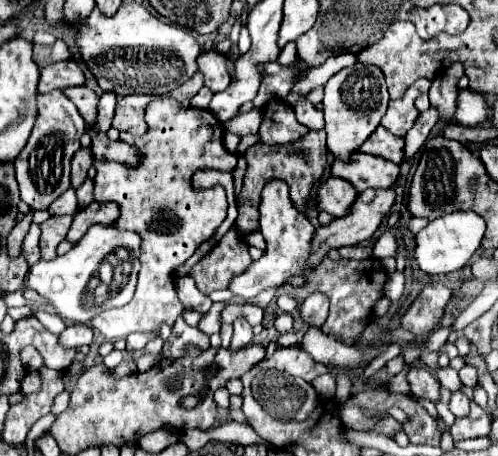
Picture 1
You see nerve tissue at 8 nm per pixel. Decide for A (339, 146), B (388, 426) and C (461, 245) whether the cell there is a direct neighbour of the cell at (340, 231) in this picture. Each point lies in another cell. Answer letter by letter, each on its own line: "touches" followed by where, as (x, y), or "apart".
A: apart
B: apart
C: apart

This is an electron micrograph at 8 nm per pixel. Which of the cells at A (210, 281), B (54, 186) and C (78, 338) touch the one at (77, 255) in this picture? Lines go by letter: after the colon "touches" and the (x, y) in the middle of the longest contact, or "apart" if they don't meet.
A: apart
B: apart
C: touches (78, 323)

